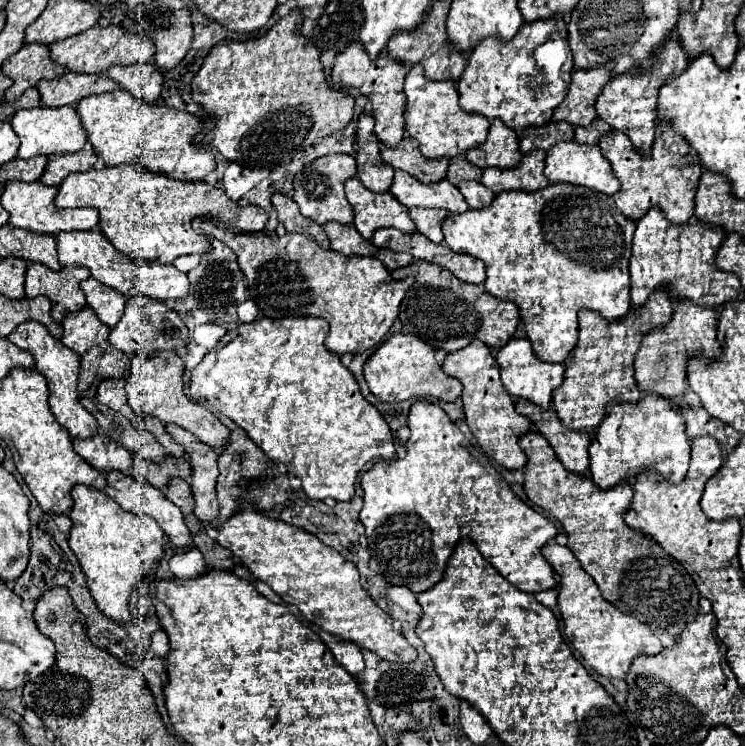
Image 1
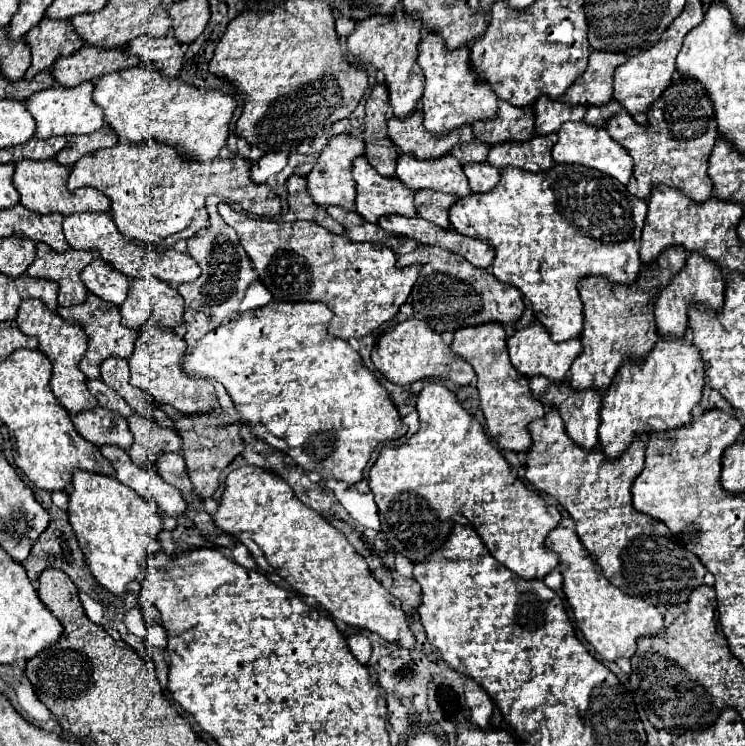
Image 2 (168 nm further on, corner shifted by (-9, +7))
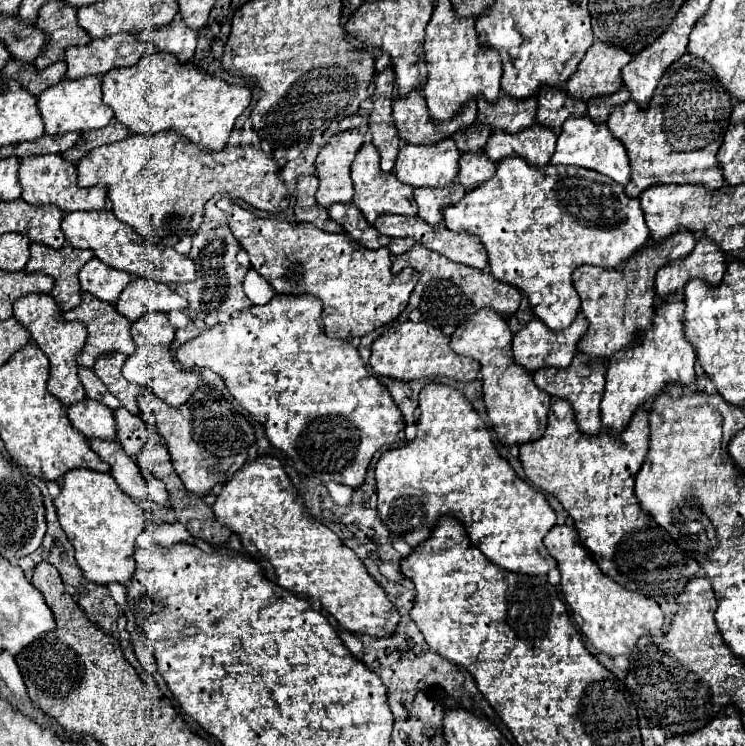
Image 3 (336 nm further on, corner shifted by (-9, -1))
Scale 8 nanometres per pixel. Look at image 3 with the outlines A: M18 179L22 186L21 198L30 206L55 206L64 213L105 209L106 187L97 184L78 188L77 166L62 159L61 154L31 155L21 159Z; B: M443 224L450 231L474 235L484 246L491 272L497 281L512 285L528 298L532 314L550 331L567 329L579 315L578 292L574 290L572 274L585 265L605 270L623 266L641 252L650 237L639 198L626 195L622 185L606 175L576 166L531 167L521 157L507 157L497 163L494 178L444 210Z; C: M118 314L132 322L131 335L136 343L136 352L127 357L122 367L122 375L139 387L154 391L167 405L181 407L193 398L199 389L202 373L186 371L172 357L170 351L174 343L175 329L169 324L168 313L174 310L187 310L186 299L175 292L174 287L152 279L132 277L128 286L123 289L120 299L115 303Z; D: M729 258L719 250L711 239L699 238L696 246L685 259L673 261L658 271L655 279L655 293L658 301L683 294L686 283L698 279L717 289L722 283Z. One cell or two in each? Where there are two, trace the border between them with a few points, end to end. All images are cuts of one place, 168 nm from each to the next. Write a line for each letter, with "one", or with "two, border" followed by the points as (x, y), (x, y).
A: one
B: one
C: two, border (166, 314), (157, 310), (149, 310), (132, 323)
D: one

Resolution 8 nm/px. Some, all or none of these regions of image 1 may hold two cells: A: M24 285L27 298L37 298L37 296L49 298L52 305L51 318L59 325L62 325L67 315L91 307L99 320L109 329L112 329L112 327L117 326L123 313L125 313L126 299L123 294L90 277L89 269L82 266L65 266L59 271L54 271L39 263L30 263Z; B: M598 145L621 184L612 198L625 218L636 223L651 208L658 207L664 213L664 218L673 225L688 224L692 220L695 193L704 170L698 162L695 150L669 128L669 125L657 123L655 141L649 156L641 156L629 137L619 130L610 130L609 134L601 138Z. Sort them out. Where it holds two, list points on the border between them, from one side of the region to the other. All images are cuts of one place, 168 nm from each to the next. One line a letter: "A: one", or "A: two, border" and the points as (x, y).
A: two, border (89, 277), (84, 278), (79, 283), (79, 288), (84, 293), (88, 306)
B: one

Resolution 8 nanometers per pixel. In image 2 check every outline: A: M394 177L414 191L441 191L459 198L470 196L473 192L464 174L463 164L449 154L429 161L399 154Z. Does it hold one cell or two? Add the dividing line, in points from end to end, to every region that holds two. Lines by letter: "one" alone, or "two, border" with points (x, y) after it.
A: one

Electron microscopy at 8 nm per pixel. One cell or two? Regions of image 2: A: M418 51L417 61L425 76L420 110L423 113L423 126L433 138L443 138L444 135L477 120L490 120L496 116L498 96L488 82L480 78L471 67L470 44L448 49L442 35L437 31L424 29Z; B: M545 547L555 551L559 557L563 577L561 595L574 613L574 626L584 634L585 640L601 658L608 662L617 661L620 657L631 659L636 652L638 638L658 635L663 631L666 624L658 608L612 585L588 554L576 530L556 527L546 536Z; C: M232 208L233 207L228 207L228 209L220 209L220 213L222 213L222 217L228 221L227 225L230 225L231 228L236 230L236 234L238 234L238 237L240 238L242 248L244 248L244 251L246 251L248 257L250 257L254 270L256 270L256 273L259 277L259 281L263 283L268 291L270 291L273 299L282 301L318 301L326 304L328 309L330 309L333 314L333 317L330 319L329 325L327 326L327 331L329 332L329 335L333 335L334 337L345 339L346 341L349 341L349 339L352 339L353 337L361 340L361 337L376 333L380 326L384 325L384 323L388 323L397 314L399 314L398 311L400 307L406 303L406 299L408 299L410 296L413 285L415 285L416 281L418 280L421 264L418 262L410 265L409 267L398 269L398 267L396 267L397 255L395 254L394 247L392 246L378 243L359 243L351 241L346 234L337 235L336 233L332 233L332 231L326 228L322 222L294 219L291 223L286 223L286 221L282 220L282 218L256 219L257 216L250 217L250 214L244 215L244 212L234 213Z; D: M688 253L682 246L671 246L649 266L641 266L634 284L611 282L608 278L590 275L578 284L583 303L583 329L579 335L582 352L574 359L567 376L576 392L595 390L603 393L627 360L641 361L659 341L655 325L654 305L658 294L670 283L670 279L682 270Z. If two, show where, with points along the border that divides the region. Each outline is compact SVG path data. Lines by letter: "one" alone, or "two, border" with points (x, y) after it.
A: one
B: one
C: one
D: one

